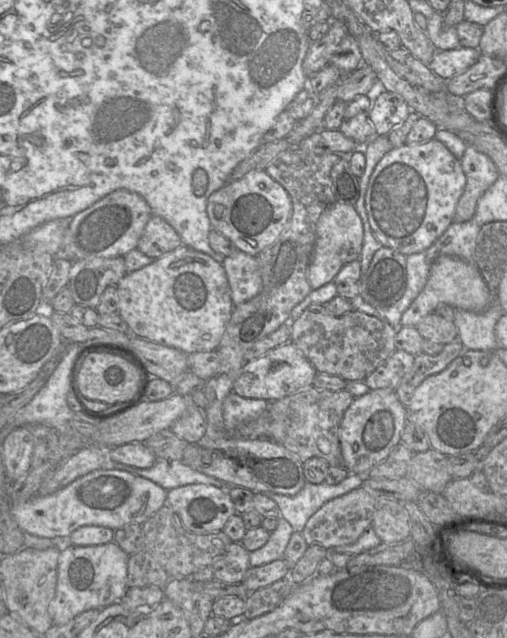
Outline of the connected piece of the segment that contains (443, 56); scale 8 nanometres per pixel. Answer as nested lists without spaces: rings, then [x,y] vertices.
[[[471,47],[436,50],[429,67],[441,79],[449,80],[475,64],[479,55],[478,48]]]

